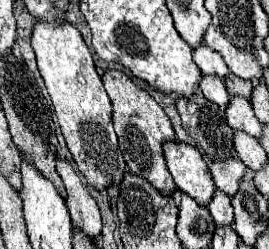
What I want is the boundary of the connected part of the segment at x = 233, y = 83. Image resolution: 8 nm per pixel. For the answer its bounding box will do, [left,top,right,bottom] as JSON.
[224,75,252,99]

